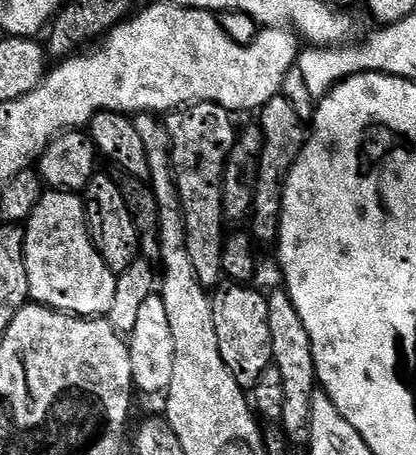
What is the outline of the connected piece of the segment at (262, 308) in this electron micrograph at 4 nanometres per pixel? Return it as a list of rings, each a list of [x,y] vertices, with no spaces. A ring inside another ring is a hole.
[[[220,282],[211,295],[213,305],[213,326],[217,328],[217,349],[221,349],[221,361],[225,361],[229,373],[237,380],[237,385],[244,389],[253,389],[257,381],[265,373],[265,369],[272,367],[273,337],[269,337],[269,305],[264,292],[254,291],[254,286],[245,283]]]

